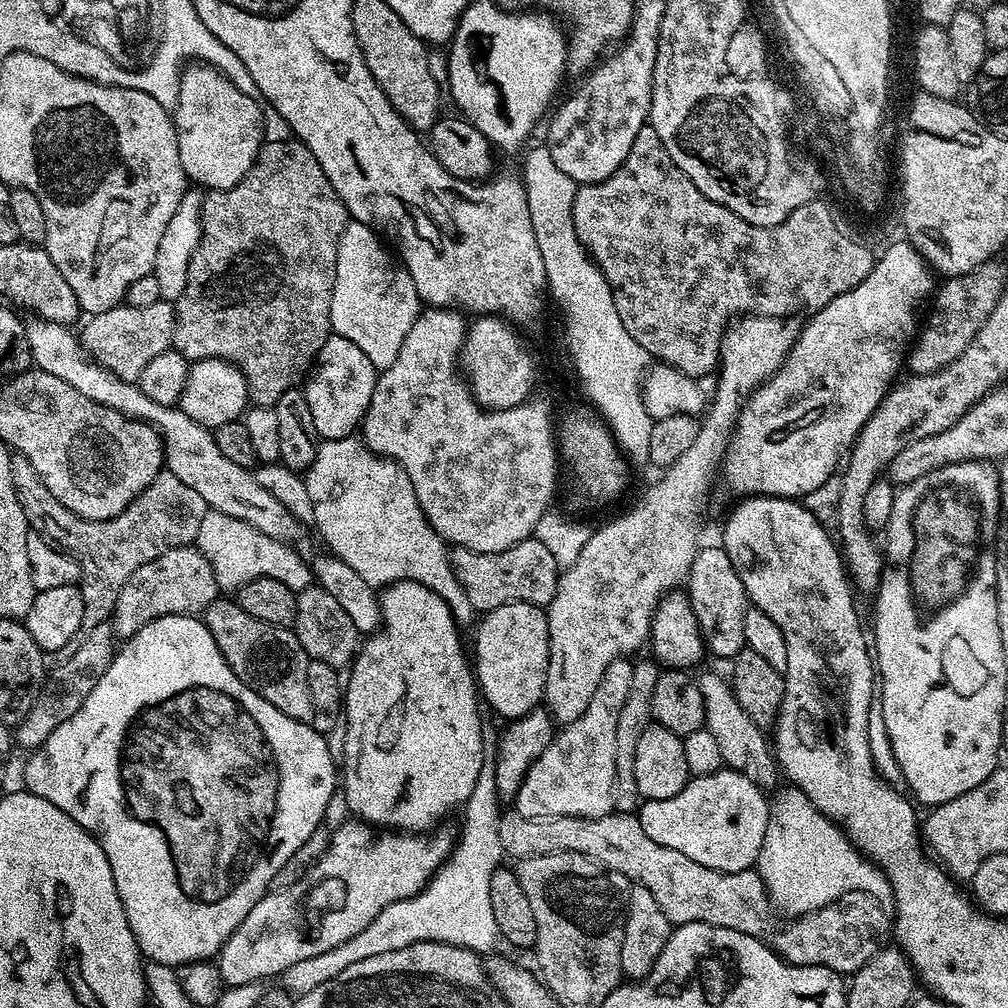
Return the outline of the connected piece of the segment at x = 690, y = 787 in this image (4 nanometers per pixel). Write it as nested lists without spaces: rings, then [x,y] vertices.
[[[722,766],[717,772],[692,776],[687,786],[674,794],[674,798],[644,800],[639,805],[638,815],[646,838],[654,838],[658,846],[670,846],[670,850],[678,850],[678,854],[686,854],[686,858],[719,872],[746,872],[755,865],[762,850],[762,838],[766,838],[770,800],[764,795],[765,789],[746,778],[746,774]]]

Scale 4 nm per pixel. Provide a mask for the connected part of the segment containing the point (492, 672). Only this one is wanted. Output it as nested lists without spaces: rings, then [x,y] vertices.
[[[514,602],[483,613],[479,620],[475,625],[476,660],[474,656],[474,675],[479,695],[487,707],[489,704],[498,715],[505,716],[505,721],[517,720],[544,699],[544,683],[548,669],[548,618],[545,609],[539,604]]]

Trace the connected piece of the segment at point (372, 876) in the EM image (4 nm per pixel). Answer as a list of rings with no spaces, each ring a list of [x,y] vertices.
[[[348,818],[337,832],[331,833],[328,848],[319,862],[298,882],[269,891],[267,896],[256,903],[254,910],[250,910],[250,914],[242,918],[236,933],[222,945],[218,963],[225,985],[233,988],[243,984],[259,985],[260,980],[267,976],[283,977],[290,966],[306,958],[326,954],[326,950],[334,950],[334,946],[342,946],[342,942],[366,930],[366,926],[370,926],[370,922],[374,922],[374,918],[382,914],[387,904],[418,895],[444,867],[453,847],[453,833],[451,836],[444,826],[427,834],[405,834],[399,830],[377,831],[371,824]]]

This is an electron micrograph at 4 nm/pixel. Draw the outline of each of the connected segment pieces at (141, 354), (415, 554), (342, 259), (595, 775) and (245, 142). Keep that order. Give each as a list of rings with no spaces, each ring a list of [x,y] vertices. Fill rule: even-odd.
[[[160,299],[154,302],[154,306],[130,306],[127,302],[119,308],[111,308],[97,316],[88,316],[83,321],[84,329],[79,329],[80,343],[88,351],[89,357],[101,364],[107,372],[113,372],[119,380],[139,381],[142,370],[146,370],[158,354],[169,351],[174,344],[174,333],[176,331],[176,310],[169,301]]]
[[[356,436],[325,440],[317,447],[315,460],[303,479],[314,504],[315,530],[320,531],[321,538],[328,543],[327,551],[346,562],[346,566],[350,566],[350,570],[354,570],[358,578],[362,578],[374,590],[383,589],[400,580],[424,584],[448,603],[457,625],[473,623],[474,609],[470,606],[470,598],[466,598],[462,586],[452,573],[449,549],[439,534],[428,525],[424,511],[420,509],[420,503],[414,494],[414,486],[410,478],[403,475],[397,462],[379,457]]]
[[[349,219],[347,226],[342,230],[342,238],[338,242],[336,277],[330,298],[332,332],[342,338],[350,338],[350,342],[354,342],[354,346],[361,348],[366,358],[370,358],[374,367],[383,370],[394,366],[394,358],[398,358],[398,350],[402,350],[402,342],[406,342],[406,334],[410,334],[410,326],[414,326],[421,311],[420,295],[404,265],[385,247],[381,237],[377,236],[373,229]]]
[[[625,658],[610,662],[606,666],[606,674],[602,674],[602,682],[598,682],[598,690],[594,690],[594,698],[590,698],[590,706],[586,706],[586,714],[572,724],[561,727],[557,731],[552,744],[530,766],[522,786],[514,801],[515,811],[526,818],[539,816],[580,816],[583,820],[593,820],[599,816],[609,815],[613,811],[616,799],[616,751],[614,738],[618,735],[618,713],[630,694],[633,661]]]
[[[192,62],[183,69],[180,78],[180,93],[178,94],[178,98],[174,105],[174,119],[176,121],[176,133],[178,134],[178,158],[182,158],[182,170],[188,175],[188,179],[193,185],[201,184],[201,186],[196,186],[199,186],[204,190],[232,188],[242,177],[244,177],[246,173],[249,172],[252,165],[256,163],[256,155],[259,154],[262,147],[264,131],[260,125],[260,109],[261,105],[258,103],[257,97],[242,94],[242,90],[238,90],[238,86],[234,86],[234,82],[230,82],[225,78],[224,73],[220,72],[216,68],[211,68],[209,64],[203,62]]]

